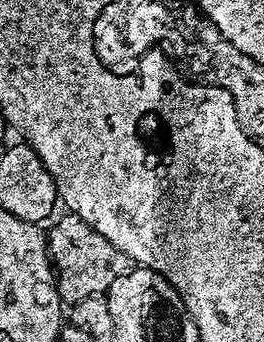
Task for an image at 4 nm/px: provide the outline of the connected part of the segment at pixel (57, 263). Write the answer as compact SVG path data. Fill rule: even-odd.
M61 215L50 224L51 231L49 227L46 232L47 253L55 269L55 284L60 300L70 305L77 301L85 301L85 297L106 296L107 290L111 288L113 281L117 281L117 277L125 277L125 273L133 270L131 258L121 253L121 249L117 249L113 241L101 237L101 233L93 229L93 225L81 221L79 215Z

